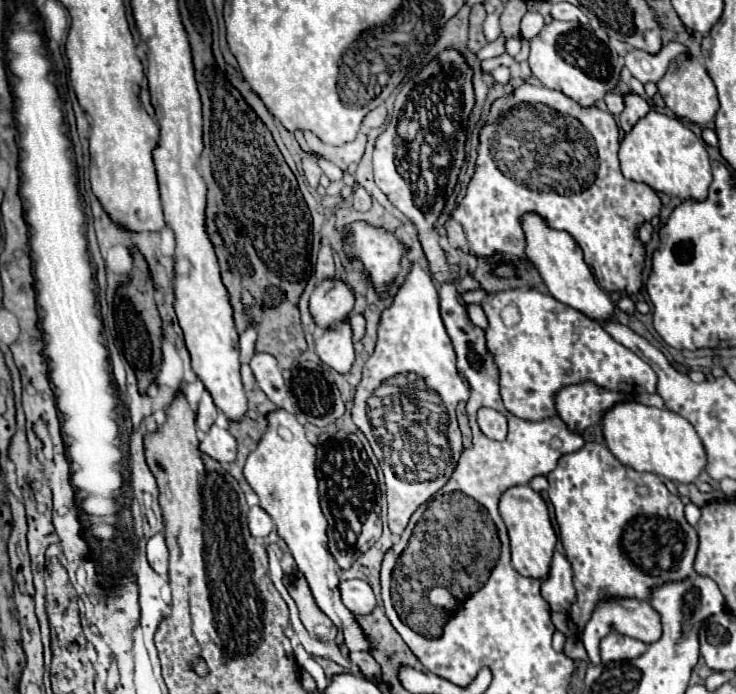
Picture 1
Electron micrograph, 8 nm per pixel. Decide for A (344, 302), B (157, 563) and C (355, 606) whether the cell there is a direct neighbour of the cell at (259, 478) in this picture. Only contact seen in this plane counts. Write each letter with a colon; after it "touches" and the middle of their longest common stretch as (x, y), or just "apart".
A: apart
B: apart
C: touches (340, 600)

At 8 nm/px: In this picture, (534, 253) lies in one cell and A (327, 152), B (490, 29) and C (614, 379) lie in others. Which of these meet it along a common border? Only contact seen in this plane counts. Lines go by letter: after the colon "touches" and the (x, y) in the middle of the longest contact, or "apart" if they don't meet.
A: apart
B: apart
C: touches (575, 309)

